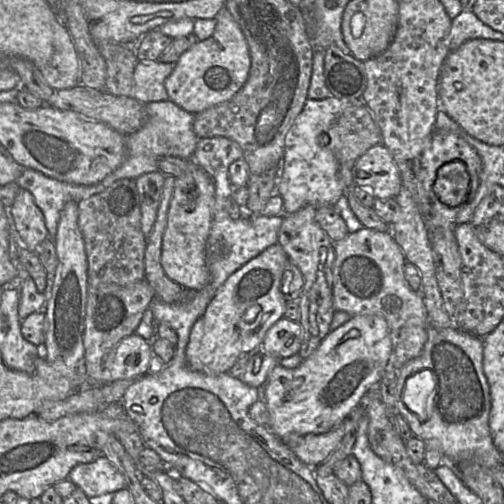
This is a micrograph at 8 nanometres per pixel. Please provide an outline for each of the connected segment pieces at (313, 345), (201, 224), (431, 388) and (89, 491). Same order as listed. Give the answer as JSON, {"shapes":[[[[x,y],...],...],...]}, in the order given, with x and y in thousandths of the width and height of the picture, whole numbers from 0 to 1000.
{"shapes":[[[[609,407],[585,423],[565,425],[552,464],[552,482],[573,516],[595,534],[603,565],[593,589],[599,649],[597,688],[591,702],[609,712],[649,667],[665,613],[659,587],[659,526],[665,514],[665,482],[627,437],[627,411]]],[[[373,321],[373,335],[347,353],[345,381],[323,466],[319,524],[327,544],[359,567],[395,577],[417,558],[407,512],[407,488],[421,446],[427,401],[427,363],[389,323]]],[[[837,734],[812,748],[798,776],[798,800],[833,825],[835,835],[845,835],[839,817],[855,821],[861,804],[863,752],[853,734]]],[[[208,903],[187,917],[153,921],[137,937],[135,948],[159,966],[175,988],[252,968],[246,942]]]]}

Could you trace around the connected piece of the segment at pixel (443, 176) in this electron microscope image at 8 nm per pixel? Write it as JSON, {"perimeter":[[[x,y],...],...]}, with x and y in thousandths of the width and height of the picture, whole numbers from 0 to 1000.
{"perimeter":[[[909,315],[879,325],[865,347],[861,379],[873,399],[891,411],[925,401],[933,349],[921,323]]]}

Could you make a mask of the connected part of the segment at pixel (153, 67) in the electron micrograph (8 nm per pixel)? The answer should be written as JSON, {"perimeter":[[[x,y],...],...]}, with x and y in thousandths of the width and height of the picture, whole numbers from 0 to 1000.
{"perimeter":[[[274,119],[264,141],[264,192],[282,206],[333,198],[327,159],[347,125]]]}

